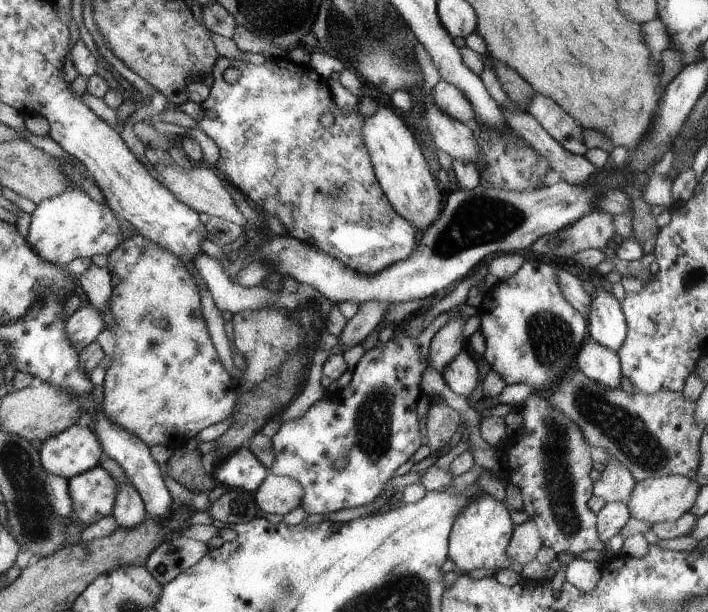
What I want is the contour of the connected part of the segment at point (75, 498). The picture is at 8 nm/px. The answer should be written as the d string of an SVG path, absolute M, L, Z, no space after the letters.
M101 465L68 479L72 498L71 531L84 528L106 516L113 516L120 483Z

